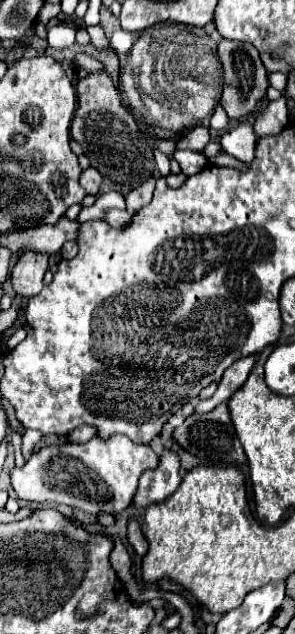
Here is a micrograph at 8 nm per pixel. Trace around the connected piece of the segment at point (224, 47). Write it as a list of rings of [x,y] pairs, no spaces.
[[[223,38],[217,46],[217,56],[223,66],[223,94],[221,94],[221,106],[225,108],[229,118],[241,118],[255,110],[257,102],[265,96],[269,88],[267,70],[259,58],[259,50],[253,44],[247,42],[235,42]]]

